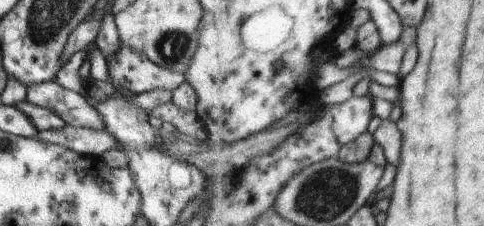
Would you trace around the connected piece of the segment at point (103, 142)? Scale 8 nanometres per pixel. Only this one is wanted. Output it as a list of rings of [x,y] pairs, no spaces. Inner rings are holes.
[[[65,124],[59,130],[38,130],[36,138],[98,160],[107,150],[123,150],[111,132],[73,126],[73,124]]]

